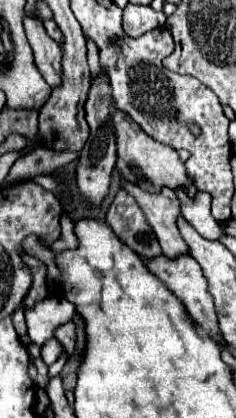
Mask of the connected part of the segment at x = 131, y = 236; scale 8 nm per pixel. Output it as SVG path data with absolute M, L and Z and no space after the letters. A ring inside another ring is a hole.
M120 188L114 196L114 202L110 204L106 212L108 224L114 228L120 240L124 240L134 252L138 252L144 258L154 258L162 254L162 248L148 226L144 212L136 204L134 196L130 196L124 188Z

